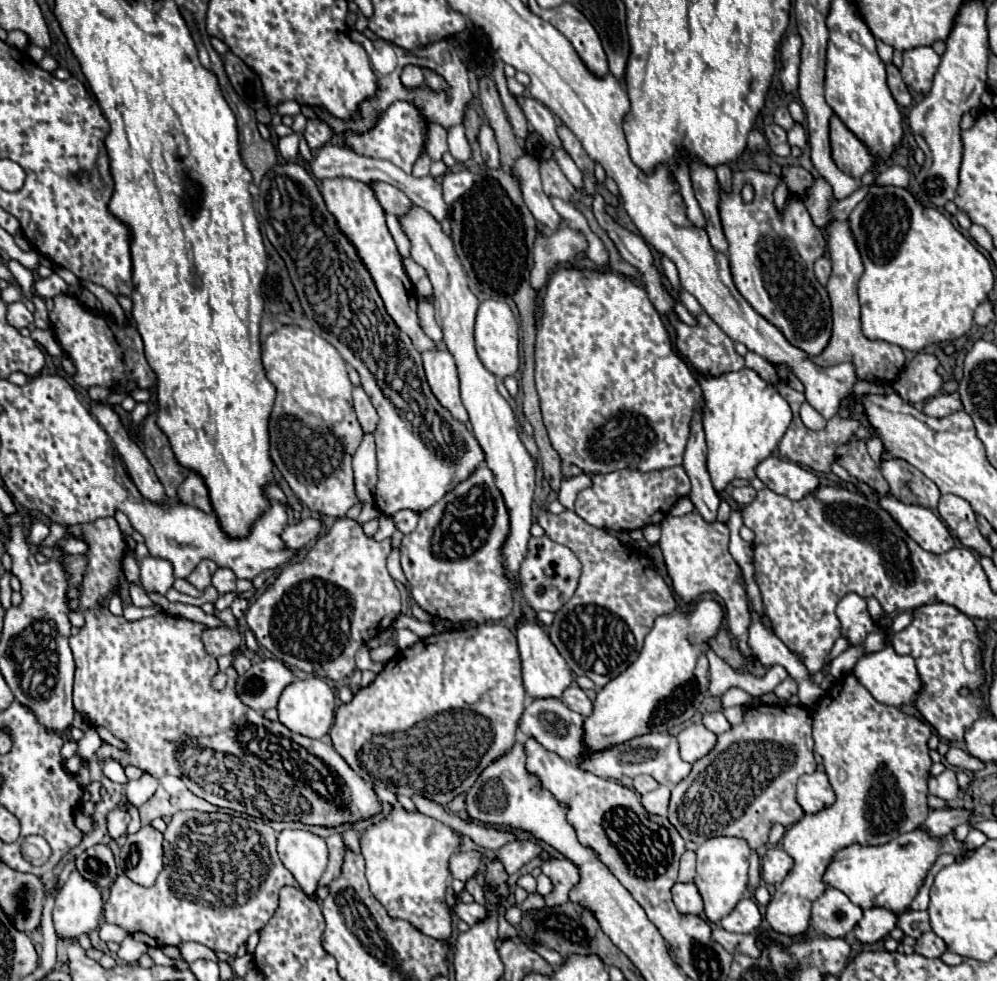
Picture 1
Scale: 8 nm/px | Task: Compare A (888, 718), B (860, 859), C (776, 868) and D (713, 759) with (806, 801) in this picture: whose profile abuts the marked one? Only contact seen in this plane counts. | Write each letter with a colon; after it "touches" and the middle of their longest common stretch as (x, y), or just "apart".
A: touches (833, 792)
B: apart
C: apart
D: touches (796, 790)

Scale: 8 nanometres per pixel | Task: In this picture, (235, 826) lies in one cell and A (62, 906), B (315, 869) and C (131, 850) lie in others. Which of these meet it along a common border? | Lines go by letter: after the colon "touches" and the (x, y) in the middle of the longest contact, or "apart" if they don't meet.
A: touches (102, 908)
B: touches (283, 863)
C: touches (158, 874)

